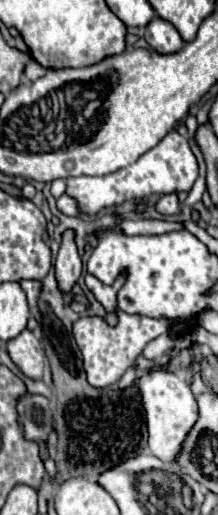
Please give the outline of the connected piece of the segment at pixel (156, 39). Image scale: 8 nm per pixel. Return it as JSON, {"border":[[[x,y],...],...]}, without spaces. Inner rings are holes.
{"border":[[[157,16],[147,24],[145,40],[159,54],[179,52],[185,46],[185,42],[181,40],[181,36],[175,30],[175,26],[171,22],[167,22],[167,20],[157,18]]]}

